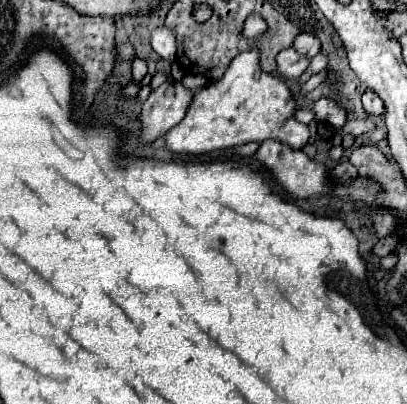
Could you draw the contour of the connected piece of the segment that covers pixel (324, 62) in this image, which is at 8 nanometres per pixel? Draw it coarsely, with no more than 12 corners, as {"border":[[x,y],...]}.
{"border":[[323,53],[312,58],[309,68],[299,77],[299,86],[326,69],[328,58]]}

